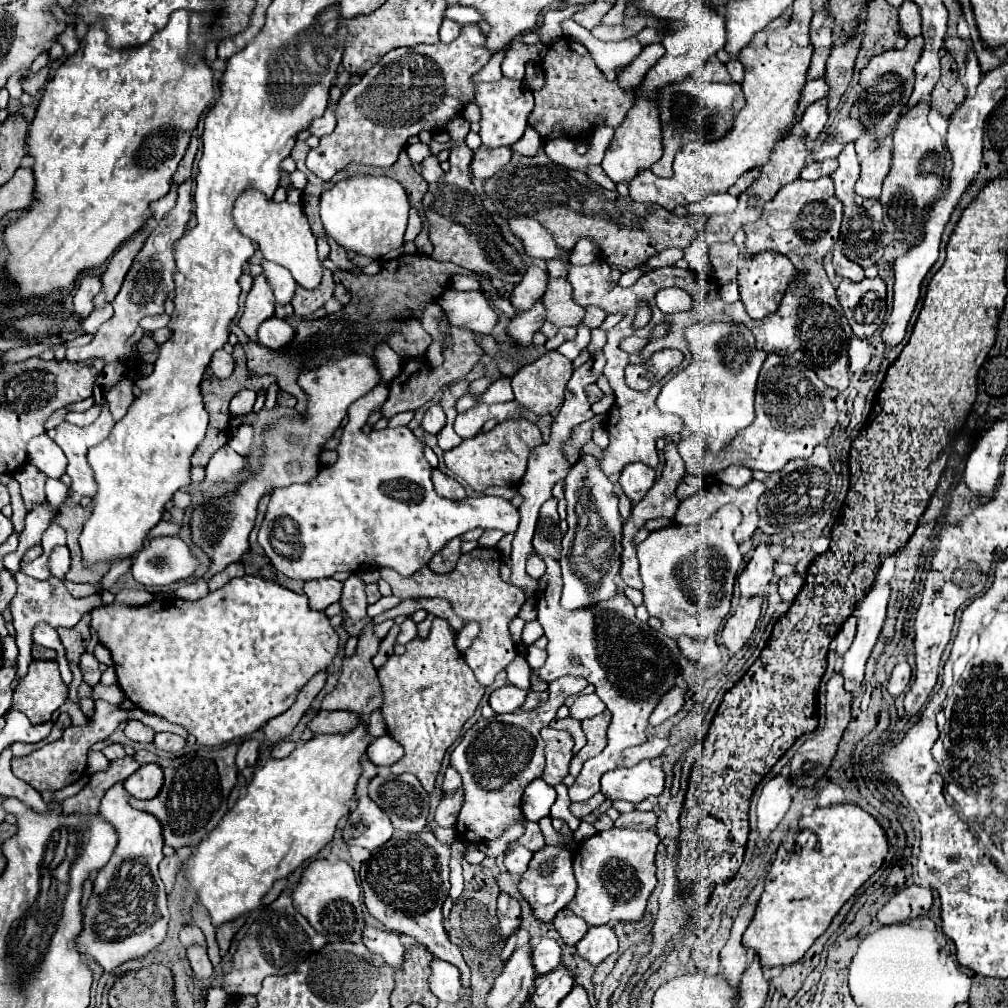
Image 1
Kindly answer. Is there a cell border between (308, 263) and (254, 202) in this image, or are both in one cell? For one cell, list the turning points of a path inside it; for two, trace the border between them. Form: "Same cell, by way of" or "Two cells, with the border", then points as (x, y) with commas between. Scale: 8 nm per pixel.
Same cell, by way of (273, 228), (256, 202)

